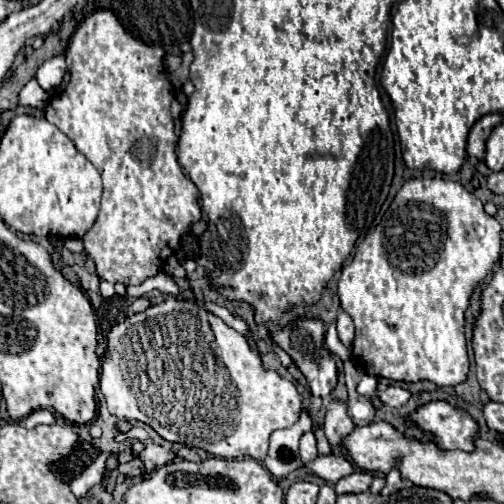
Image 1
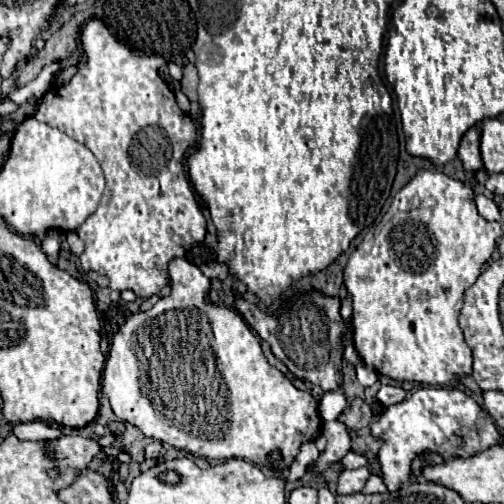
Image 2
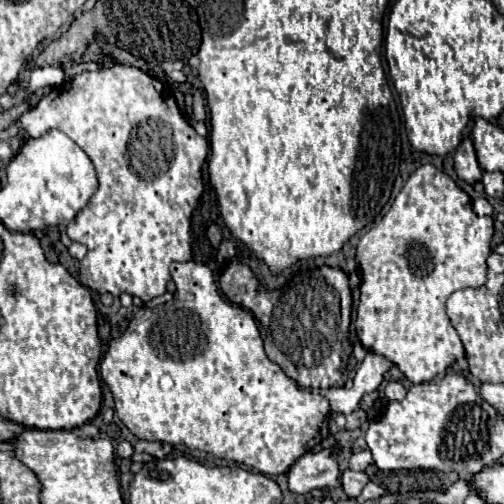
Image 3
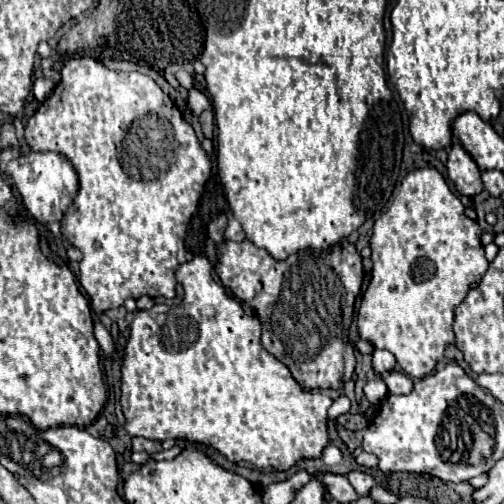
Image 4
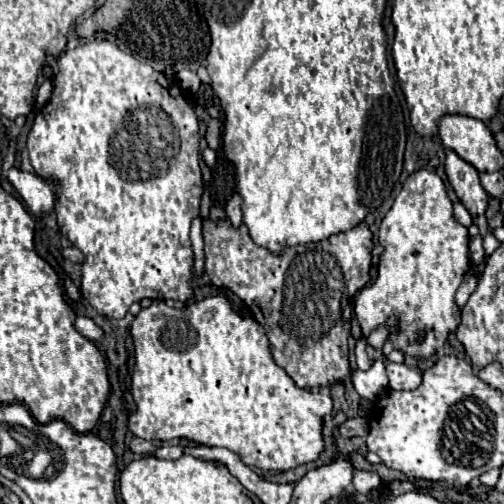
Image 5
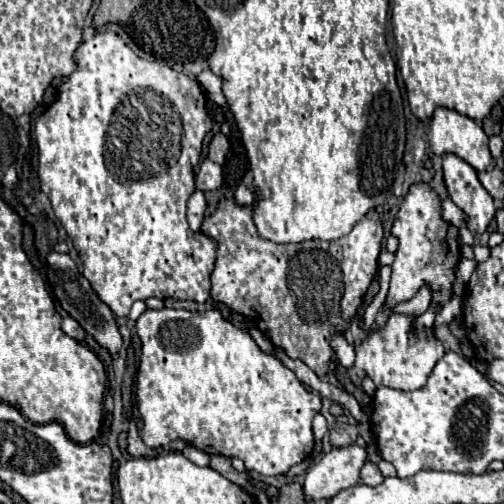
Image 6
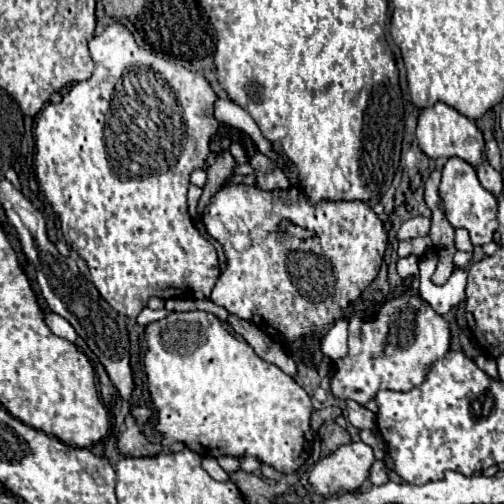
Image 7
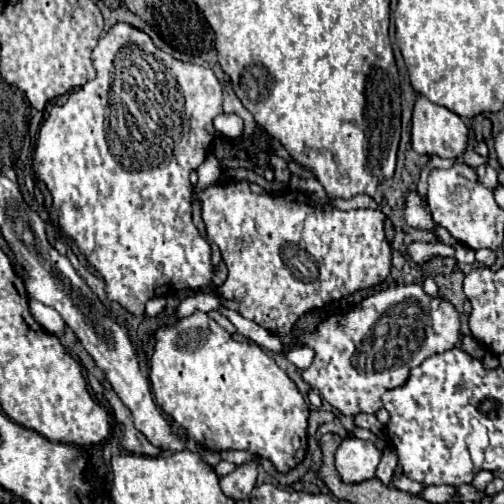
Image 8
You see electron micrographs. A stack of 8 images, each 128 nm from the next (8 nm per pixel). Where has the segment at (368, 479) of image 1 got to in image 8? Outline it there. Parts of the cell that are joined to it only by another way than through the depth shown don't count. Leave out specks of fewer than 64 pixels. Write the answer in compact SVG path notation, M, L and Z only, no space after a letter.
M384 448L384 452L382 452L382 460L380 460L378 470L376 470L376 478L380 478L384 484L390 484L396 466L398 466L396 450L394 450L394 448Z

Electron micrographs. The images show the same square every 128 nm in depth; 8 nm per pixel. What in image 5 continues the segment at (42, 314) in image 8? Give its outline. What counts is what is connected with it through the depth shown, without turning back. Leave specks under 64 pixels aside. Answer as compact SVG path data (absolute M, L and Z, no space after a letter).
M78 316L76 318L76 322L74 322L74 328L82 334L82 336L86 336L86 338L90 338L90 340L94 340L94 342L98 342L100 338L102 338L102 328L98 328L90 318L86 318L86 316Z

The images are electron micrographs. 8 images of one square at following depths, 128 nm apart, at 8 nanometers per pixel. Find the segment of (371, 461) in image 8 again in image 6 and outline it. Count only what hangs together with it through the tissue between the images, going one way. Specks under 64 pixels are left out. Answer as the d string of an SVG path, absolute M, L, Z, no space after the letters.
M350 444L344 448L334 448L308 468L304 496L308 500L330 500L338 492L356 486L360 482L360 468L366 460L368 454L362 446Z

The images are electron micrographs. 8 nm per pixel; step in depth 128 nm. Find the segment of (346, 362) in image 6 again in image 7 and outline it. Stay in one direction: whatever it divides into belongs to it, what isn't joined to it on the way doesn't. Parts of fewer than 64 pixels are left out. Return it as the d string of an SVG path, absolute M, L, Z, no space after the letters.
M338 320L322 338L320 342L320 350L324 356L328 356L330 360L336 360L336 358L342 358L346 356L348 352L348 346L346 346L346 338L348 338L348 322L346 320Z

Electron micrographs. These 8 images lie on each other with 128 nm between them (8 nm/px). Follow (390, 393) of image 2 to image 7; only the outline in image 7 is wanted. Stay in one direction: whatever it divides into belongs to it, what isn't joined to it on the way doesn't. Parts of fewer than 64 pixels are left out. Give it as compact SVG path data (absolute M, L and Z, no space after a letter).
M402 294L398 298L386 300L374 318L352 318L348 322L348 354L344 358L334 360L334 374L330 376L330 390L332 396L338 400L354 400L360 406L366 406L370 400L374 400L378 390L398 390L408 392L414 386L418 386L424 376L428 364L440 360L452 342L450 334L450 322L436 314L432 306L422 300L418 294Z

